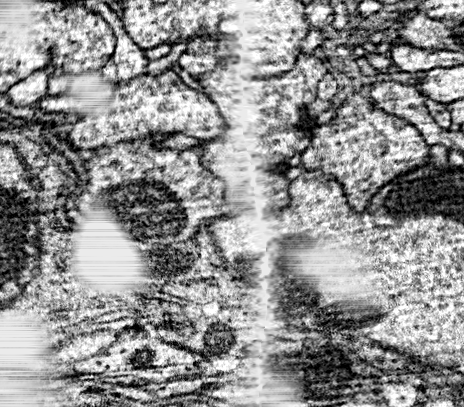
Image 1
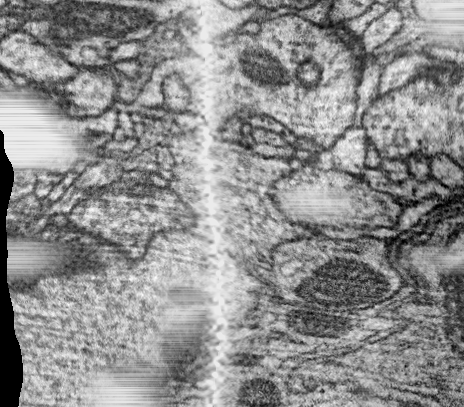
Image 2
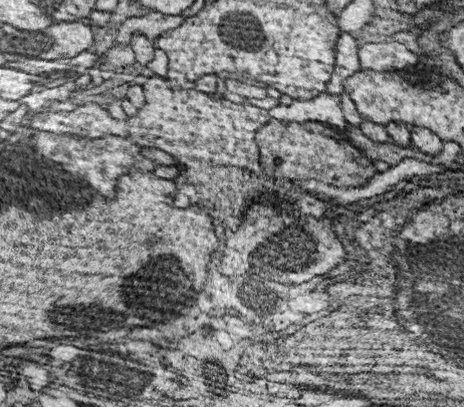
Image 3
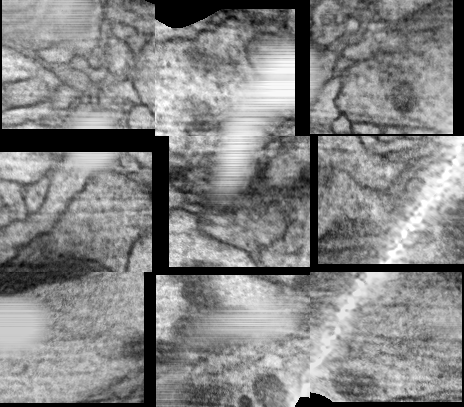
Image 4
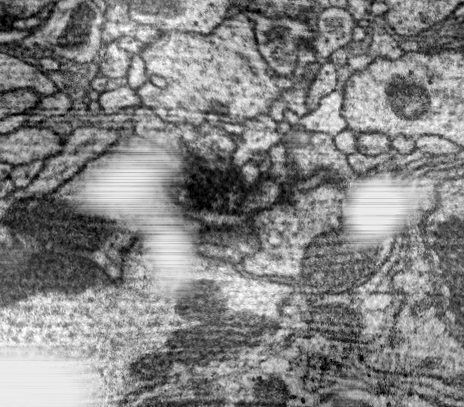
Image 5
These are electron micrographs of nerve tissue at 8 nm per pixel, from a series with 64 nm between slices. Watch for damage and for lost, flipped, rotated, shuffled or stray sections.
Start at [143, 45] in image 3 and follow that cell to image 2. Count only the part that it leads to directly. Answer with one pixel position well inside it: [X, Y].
[177, 94]

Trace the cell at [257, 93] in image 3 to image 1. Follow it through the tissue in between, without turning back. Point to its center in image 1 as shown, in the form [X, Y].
[206, 46]

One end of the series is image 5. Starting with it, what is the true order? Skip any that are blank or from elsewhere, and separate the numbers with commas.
5, 4, 1, 2, 3

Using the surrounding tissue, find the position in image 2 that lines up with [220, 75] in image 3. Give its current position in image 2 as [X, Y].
[244, 119]

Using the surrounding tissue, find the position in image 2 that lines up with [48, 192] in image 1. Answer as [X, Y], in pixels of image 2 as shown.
[434, 269]

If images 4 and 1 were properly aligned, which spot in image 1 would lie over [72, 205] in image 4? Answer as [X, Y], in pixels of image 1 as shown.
[400, 125]

